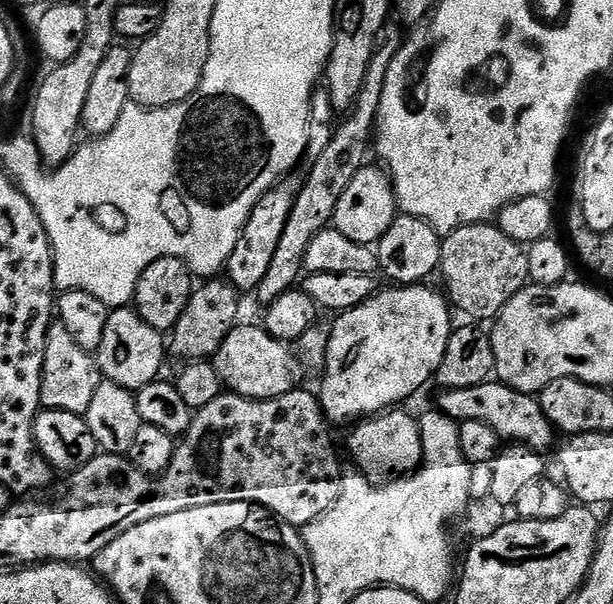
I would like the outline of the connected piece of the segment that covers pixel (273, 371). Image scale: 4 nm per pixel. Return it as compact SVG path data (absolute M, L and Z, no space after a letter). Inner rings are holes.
M238 324L228 332L222 347L216 355L216 365L222 381L233 393L245 398L279 398L295 389L304 373L304 367L297 357L290 355L291 347L276 340L261 325Z

